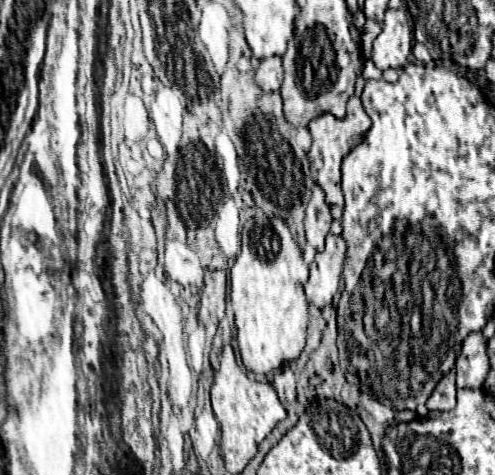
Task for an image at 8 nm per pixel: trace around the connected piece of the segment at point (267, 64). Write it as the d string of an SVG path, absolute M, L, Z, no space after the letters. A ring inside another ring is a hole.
M266 58L260 60L260 66L256 68L256 84L264 92L278 92L284 80L284 68L280 58Z

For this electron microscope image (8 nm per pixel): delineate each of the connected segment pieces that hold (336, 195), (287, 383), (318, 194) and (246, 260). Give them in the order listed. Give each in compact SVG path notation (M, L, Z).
M352 96L350 102L348 102L348 112L346 112L346 118L344 120L336 120L334 116L330 114L322 114L318 118L314 118L308 126L310 134L312 134L312 148L308 150L308 159L309 162L314 164L314 178L316 178L316 184L324 190L326 194L326 202L330 206L340 206L344 208L344 194L342 194L342 186L340 186L340 180L342 180L342 160L346 158L346 154L358 146L366 132L370 130L372 126L372 120L370 116L366 114L362 102L358 96Z
M286 366L274 380L276 390L280 392L280 396L284 396L286 402L294 402L296 400L296 386L298 386L298 376Z
M314 186L312 188L310 204L306 208L304 228L306 228L306 240L308 240L308 244L312 244L318 252L324 250L324 238L330 232L330 224L332 224L330 206L324 202L322 190L318 186Z
M256 214L244 224L242 230L242 254L236 258L230 270L230 298L234 308L234 320L238 328L238 346L244 366L254 374L268 374L282 368L286 362L296 360L306 344L308 328L308 302L304 298L304 284L308 280L308 264L304 262L302 248L296 242L284 220L266 218Z

